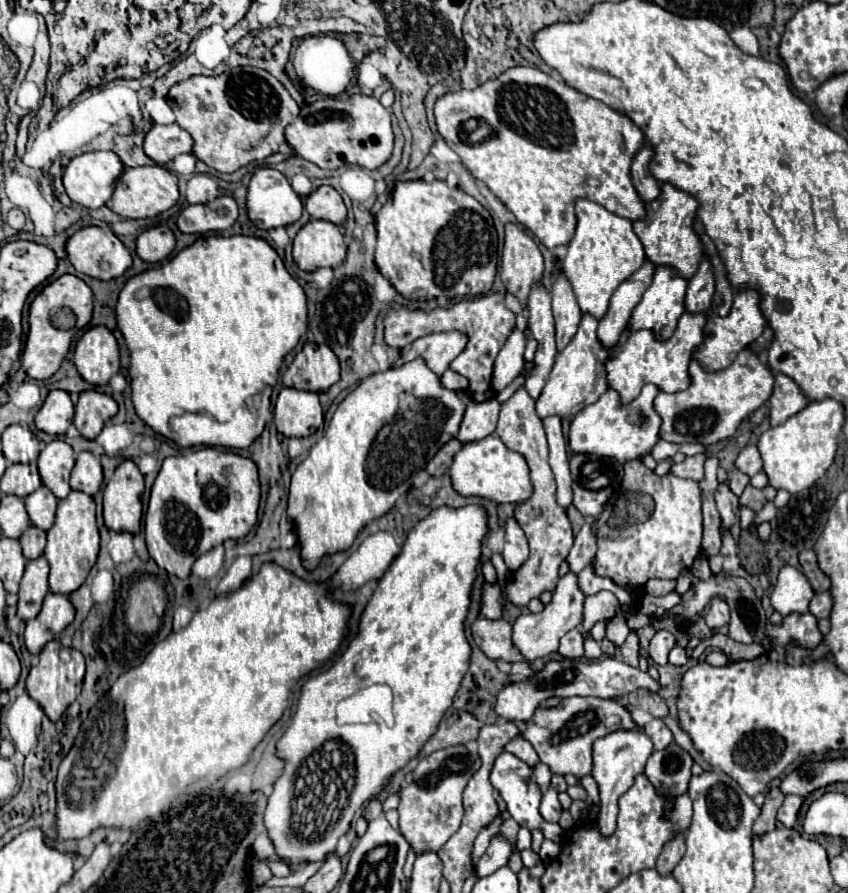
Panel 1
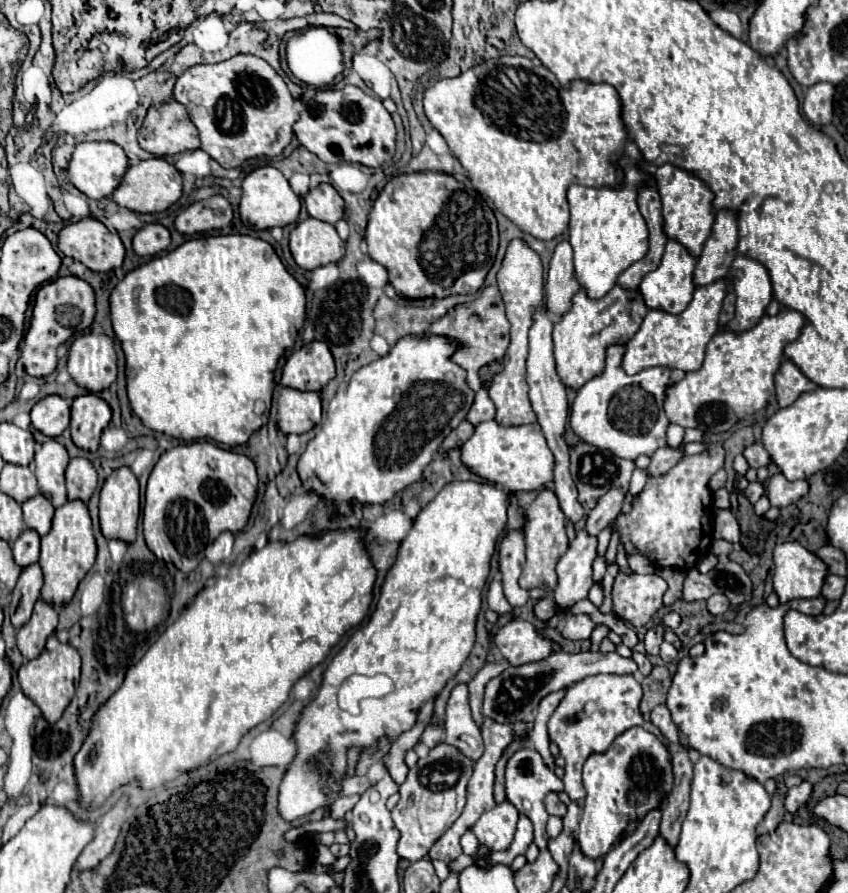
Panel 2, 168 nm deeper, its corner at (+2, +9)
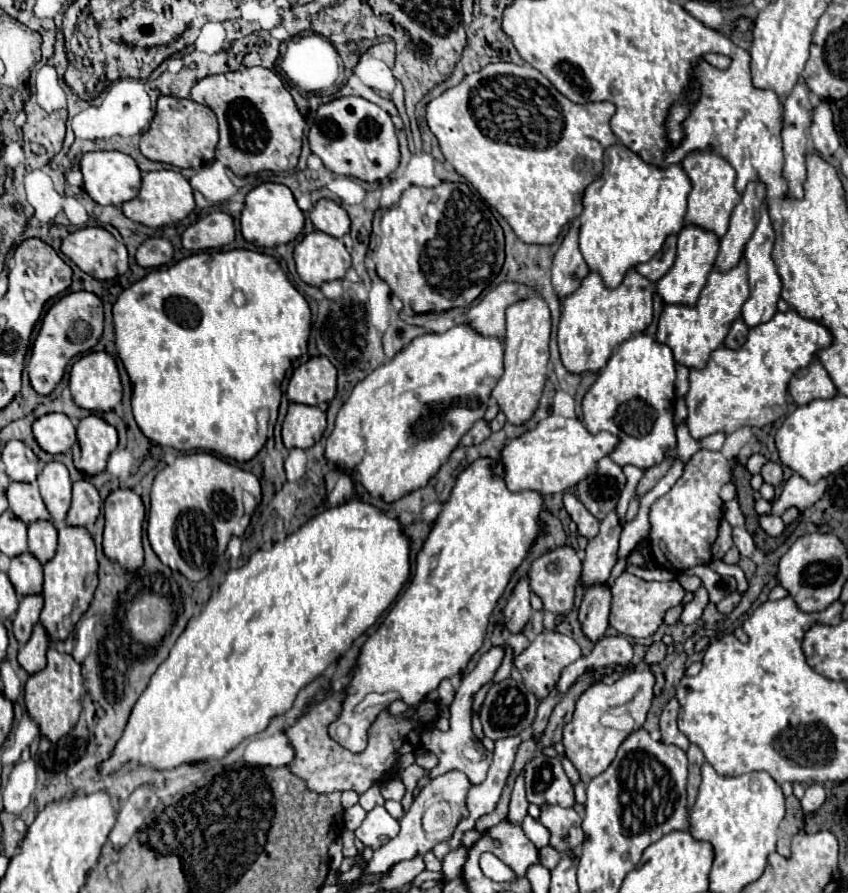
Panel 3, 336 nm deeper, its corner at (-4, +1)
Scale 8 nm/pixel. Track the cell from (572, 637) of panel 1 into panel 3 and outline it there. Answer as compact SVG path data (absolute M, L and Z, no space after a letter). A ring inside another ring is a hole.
M603 584L589 588L583 596L579 608L579 624L583 634L591 642L597 642L609 626L609 602L611 602L611 594L609 588Z

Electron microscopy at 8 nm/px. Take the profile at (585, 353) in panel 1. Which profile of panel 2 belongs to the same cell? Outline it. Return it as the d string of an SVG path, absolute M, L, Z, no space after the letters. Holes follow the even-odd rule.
M615 284L603 298L593 300L587 296L585 288L581 288L571 300L571 310L553 324L555 362L561 382L571 388L581 388L583 382L599 374L605 362L605 348L609 344L627 342L629 338L633 338L647 310L649 308L639 290L627 290Z

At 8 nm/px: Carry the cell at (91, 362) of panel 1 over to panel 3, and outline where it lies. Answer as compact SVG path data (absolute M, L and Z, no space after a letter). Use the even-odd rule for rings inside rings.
M107 352L81 356L71 368L69 388L77 406L91 412L113 410L121 402L121 380L115 358Z

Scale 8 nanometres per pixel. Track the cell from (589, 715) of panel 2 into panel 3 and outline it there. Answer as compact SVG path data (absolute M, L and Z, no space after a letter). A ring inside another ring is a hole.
M627 670L617 682L613 684L591 684L577 700L575 704L575 714L571 718L569 724L565 724L563 728L563 746L565 746L565 758L569 758L573 762L573 766L579 772L581 782L587 786L591 782L591 778L595 778L597 774L605 772L609 768L609 764L613 762L621 742L635 730L639 730L647 718L647 712L651 708L651 700L653 700L653 672L651 670ZM629 714L629 732L619 728L613 718L625 716Z

